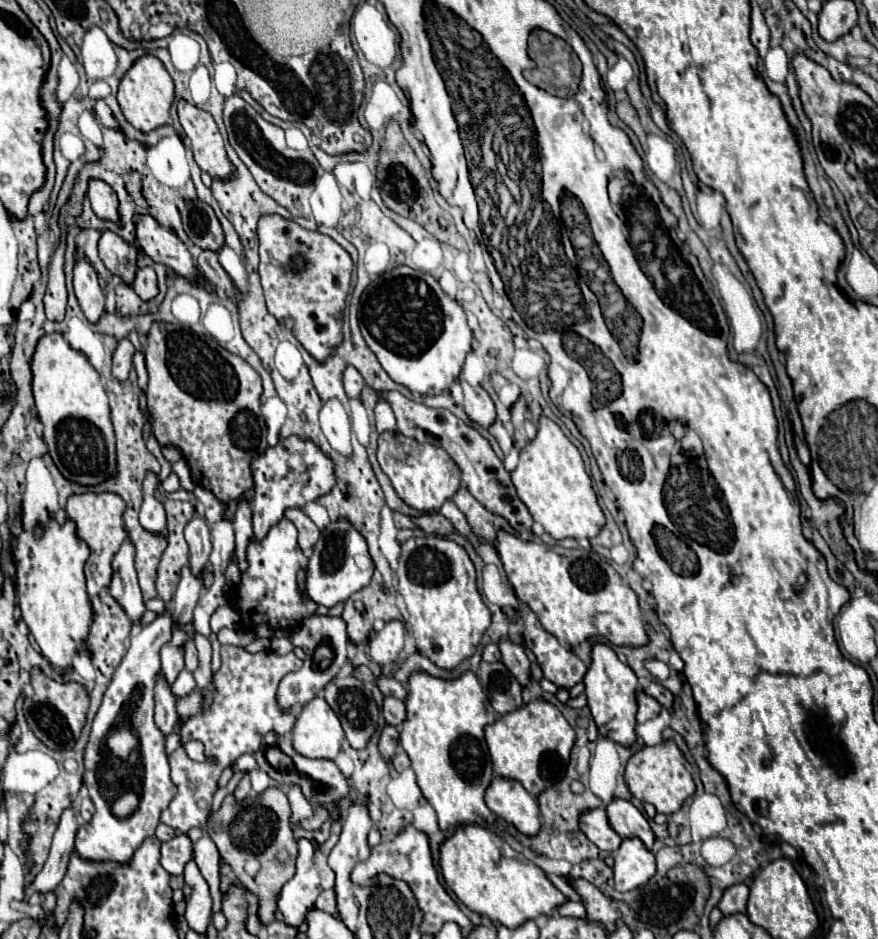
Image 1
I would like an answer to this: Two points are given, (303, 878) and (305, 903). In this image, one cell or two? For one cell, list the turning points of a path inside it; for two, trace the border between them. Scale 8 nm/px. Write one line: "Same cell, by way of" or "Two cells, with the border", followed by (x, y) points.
Same cell, by way of (311, 888)

